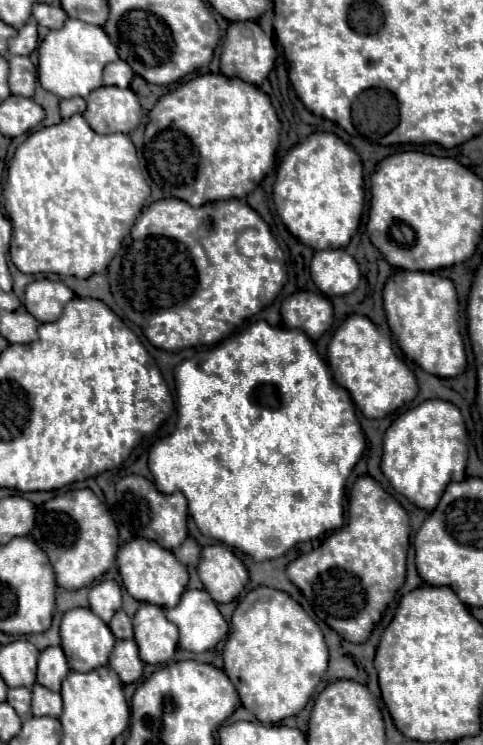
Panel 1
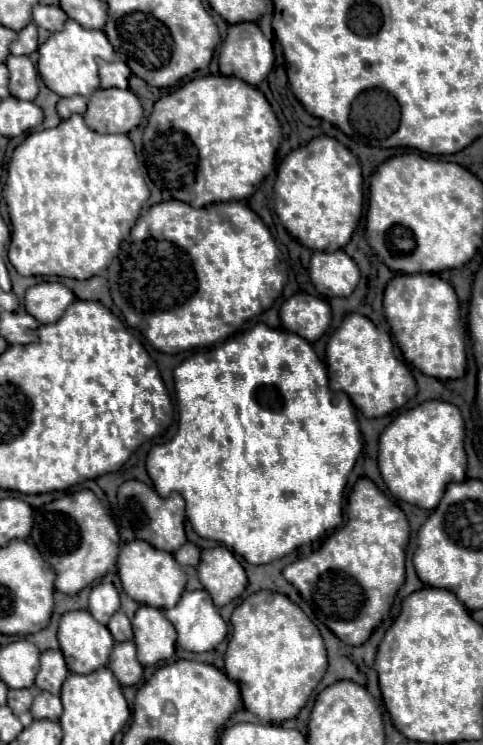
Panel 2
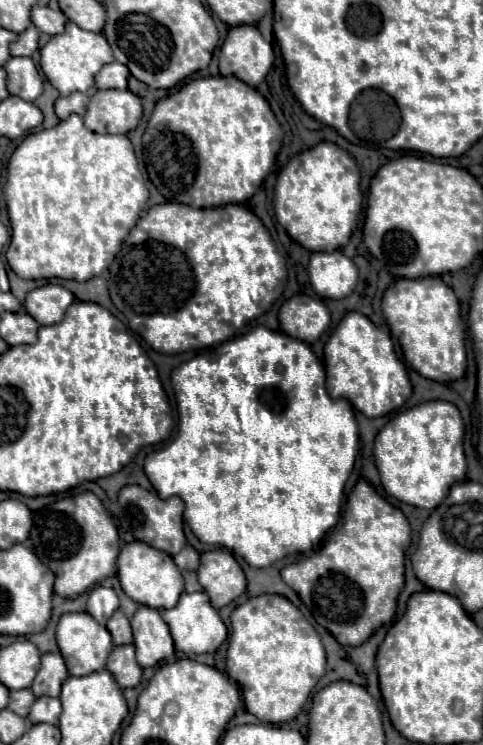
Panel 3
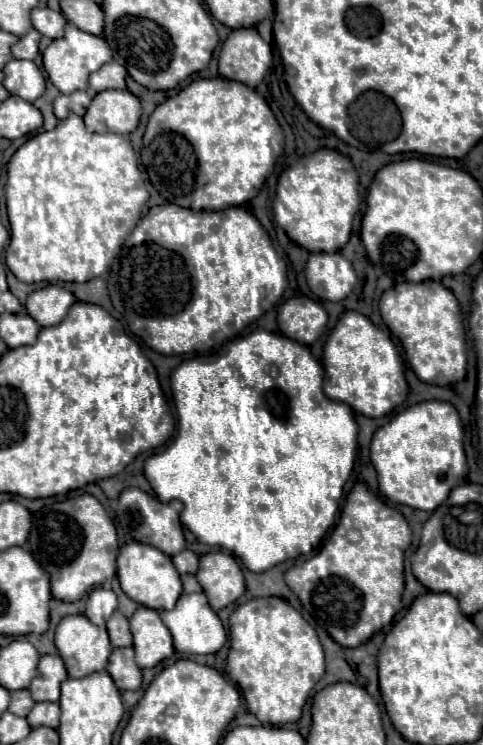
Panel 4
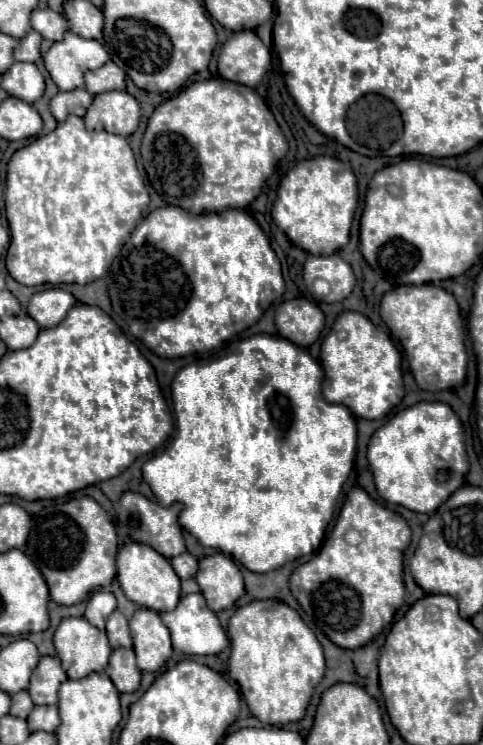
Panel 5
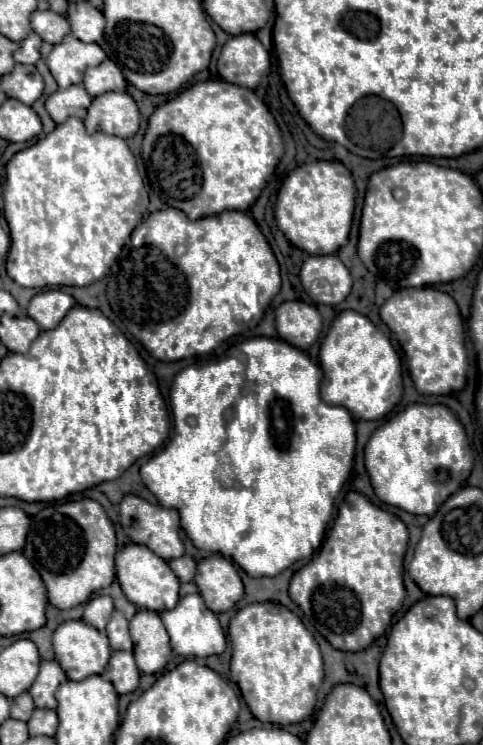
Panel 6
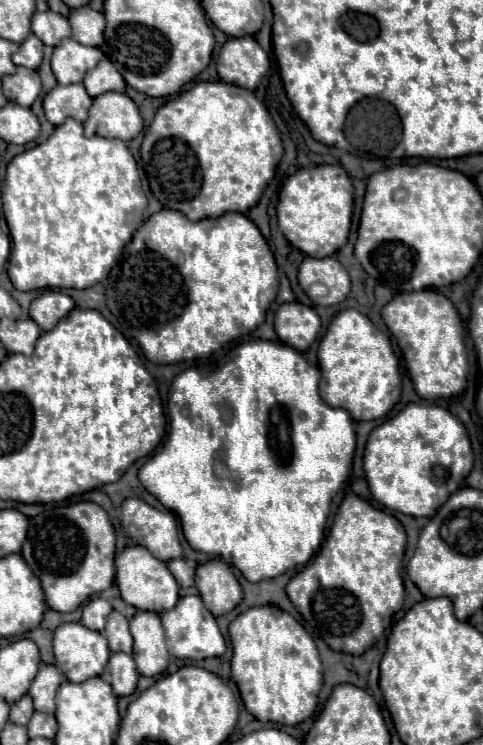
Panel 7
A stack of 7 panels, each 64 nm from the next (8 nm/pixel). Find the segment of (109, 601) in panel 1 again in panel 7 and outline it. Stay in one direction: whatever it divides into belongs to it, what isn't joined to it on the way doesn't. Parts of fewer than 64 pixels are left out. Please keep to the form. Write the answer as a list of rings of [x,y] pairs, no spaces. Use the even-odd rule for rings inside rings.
[[[92,598],[86,606],[84,606],[84,614],[82,614],[82,624],[86,628],[92,628],[92,630],[98,630],[102,632],[104,626],[106,626],[106,618],[108,614],[112,612],[112,606],[108,600],[104,598]]]

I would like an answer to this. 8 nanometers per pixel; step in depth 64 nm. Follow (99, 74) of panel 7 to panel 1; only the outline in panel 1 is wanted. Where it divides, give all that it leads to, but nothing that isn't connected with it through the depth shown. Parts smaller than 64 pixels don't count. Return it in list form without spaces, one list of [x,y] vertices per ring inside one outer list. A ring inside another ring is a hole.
[[[116,60],[104,66],[104,84],[112,84],[118,88],[128,88],[134,78],[132,68],[124,60]]]

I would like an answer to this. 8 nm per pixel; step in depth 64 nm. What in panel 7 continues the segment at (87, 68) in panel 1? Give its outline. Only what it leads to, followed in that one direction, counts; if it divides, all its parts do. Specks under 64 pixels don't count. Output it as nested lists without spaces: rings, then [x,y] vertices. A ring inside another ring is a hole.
[[[64,38],[52,54],[52,72],[58,84],[82,82],[84,74],[104,58],[100,48],[82,46],[74,38]]]

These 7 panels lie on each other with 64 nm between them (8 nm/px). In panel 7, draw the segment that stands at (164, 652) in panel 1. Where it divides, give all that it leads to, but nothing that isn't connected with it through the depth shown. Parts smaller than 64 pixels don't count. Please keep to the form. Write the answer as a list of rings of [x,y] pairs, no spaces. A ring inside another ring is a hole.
[[[136,612],[130,620],[134,638],[134,662],[142,676],[158,676],[168,668],[170,652],[160,616],[154,612]]]

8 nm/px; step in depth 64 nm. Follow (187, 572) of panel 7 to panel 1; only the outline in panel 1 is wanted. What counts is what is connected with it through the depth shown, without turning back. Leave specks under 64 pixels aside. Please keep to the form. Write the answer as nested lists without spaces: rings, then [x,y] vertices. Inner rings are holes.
[[[188,538],[180,548],[176,548],[174,550],[174,556],[182,562],[182,564],[192,564],[192,566],[196,566],[198,564],[198,558],[200,558],[200,546],[198,546],[198,542],[194,540],[194,538]]]

